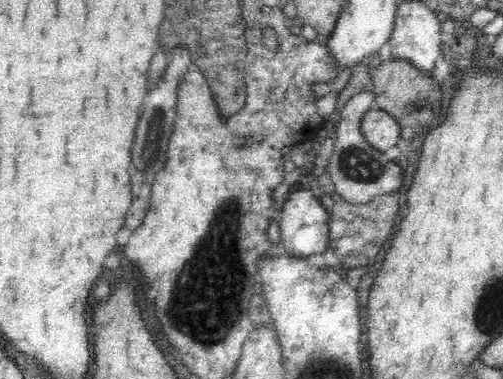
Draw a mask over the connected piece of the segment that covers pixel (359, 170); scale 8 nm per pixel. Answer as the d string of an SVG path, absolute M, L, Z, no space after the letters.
M361 92L353 95L341 109L341 119L336 126L335 148L333 155L326 166L330 175L335 192L347 203L364 206L381 195L396 193L403 183L403 170L399 161L389 161L379 152L366 143L366 139L360 131L361 120L365 112L369 111L375 104L374 92Z

